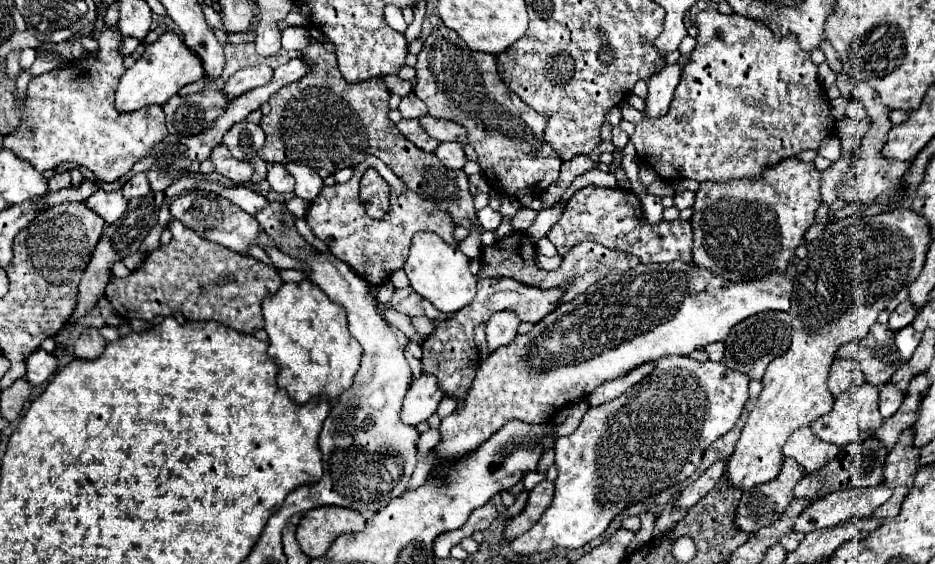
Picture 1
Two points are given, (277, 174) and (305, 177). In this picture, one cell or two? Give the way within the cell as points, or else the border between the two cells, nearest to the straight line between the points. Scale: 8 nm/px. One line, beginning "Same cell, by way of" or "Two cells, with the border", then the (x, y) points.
Two cells, with the border (285, 165), (285, 167), (288, 169), (288, 172), (290, 172), (290, 174), (292, 174), (293, 176), (293, 179), (295, 179), (294, 191)

